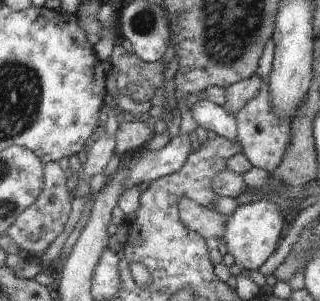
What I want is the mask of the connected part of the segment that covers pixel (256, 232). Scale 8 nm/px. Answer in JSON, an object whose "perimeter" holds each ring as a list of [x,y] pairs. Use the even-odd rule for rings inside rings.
{"perimeter":[[[261,199],[244,205],[238,205],[232,216],[227,217],[224,242],[227,252],[234,258],[234,262],[243,270],[258,270],[277,250],[281,242],[284,216],[280,206],[271,200]]]}

